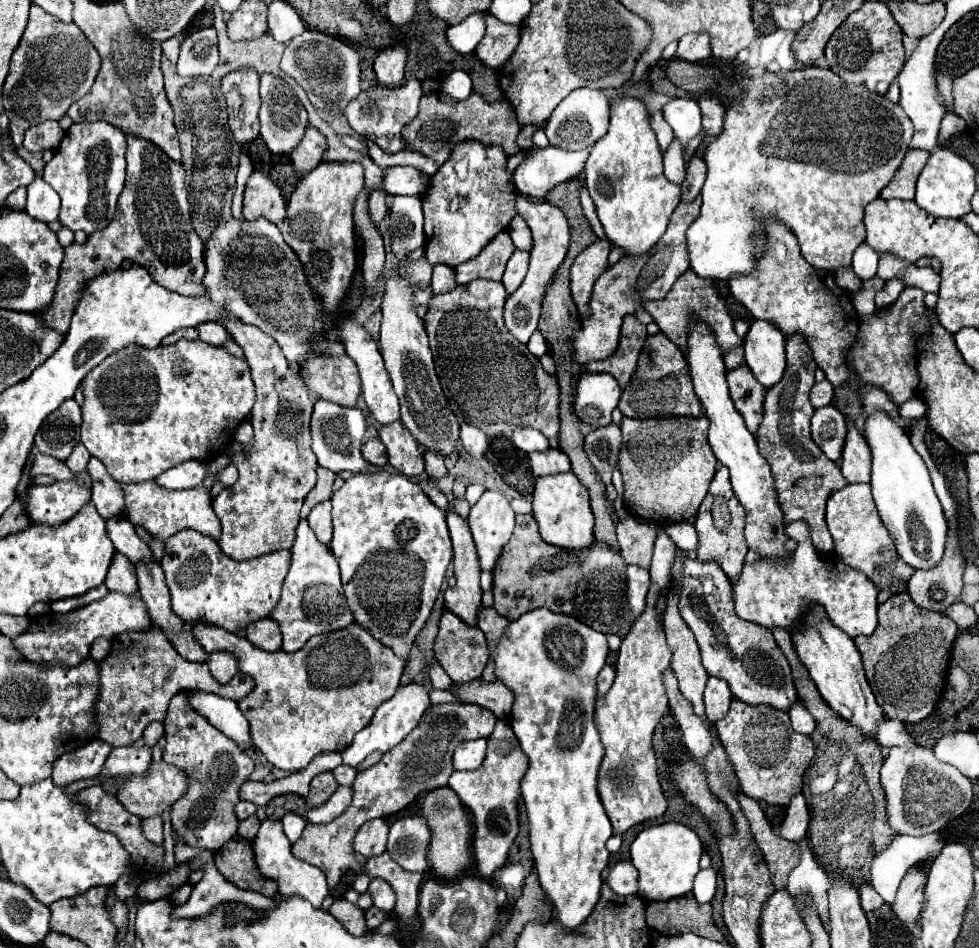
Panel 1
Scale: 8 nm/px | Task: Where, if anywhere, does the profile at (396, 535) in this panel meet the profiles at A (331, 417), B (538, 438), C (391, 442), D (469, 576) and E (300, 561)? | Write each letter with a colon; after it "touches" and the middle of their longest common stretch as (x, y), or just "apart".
A: touches (360, 472)
B: apart
C: touches (402, 473)
D: touches (449, 537)
E: touches (341, 583)

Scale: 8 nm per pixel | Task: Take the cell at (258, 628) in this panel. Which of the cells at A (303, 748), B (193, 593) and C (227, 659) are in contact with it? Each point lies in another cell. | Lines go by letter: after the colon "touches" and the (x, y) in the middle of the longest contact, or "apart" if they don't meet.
A: touches (261, 648)
B: touches (256, 621)
C: apart

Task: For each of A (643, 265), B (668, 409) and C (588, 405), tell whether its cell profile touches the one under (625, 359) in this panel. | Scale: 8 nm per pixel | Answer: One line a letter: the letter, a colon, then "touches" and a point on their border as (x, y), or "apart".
A: touches (618, 342)
B: touches (636, 363)
C: touches (608, 374)

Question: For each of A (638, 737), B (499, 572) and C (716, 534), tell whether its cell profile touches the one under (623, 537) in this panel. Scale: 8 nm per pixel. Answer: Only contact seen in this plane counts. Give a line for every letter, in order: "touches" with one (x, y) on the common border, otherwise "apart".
A: touches (653, 548)
B: touches (622, 556)
C: apart

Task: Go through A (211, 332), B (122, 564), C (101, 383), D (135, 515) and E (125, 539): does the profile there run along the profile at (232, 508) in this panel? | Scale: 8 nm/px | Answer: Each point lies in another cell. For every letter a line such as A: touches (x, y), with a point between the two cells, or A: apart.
A: touches (226, 329)
B: apart
C: touches (253, 383)
D: touches (218, 519)
E: apart

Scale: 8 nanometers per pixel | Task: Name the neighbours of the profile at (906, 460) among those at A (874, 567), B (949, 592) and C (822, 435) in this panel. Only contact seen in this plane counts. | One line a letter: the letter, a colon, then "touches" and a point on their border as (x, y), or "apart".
A: touches (888, 530)
B: touches (941, 556)
C: apart

